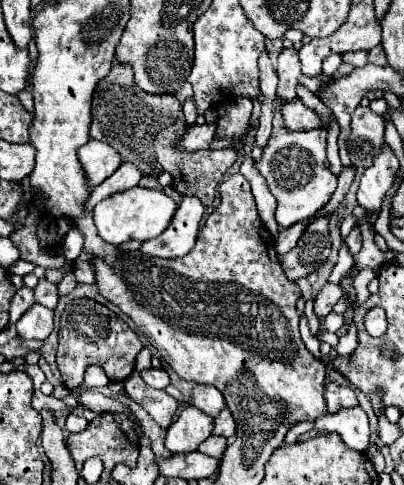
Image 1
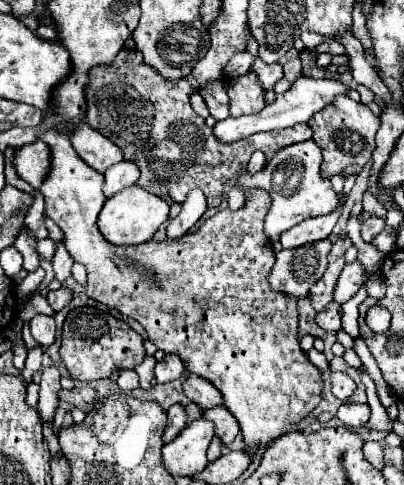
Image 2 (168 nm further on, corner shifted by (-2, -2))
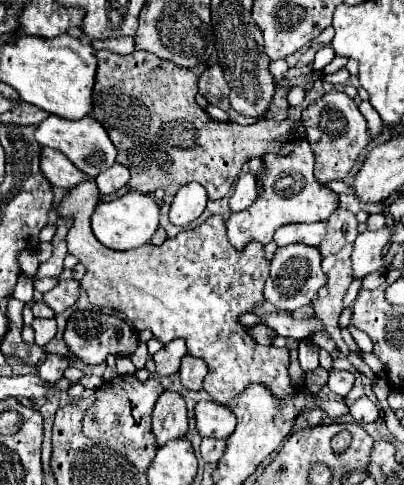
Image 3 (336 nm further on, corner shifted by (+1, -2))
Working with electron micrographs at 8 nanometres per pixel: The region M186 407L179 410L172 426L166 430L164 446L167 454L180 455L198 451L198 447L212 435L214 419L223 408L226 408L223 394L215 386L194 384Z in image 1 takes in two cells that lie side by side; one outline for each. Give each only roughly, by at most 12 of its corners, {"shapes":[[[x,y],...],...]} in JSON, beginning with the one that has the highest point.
{"shapes":[[[194,384],[187,404],[214,419],[226,408],[215,386]],[[194,406],[166,430],[167,454],[198,451],[214,418]]]}

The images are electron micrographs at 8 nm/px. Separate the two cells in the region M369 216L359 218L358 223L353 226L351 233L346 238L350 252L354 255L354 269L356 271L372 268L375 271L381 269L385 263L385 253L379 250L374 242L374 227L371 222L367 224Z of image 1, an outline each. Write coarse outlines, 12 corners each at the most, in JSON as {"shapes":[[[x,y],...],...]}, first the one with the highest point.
{"shapes":[[[369,216],[359,218],[362,248],[354,254],[356,271],[381,269],[385,253],[374,242]],[[360,224],[353,226],[346,238],[350,252],[358,254],[362,248]]]}

